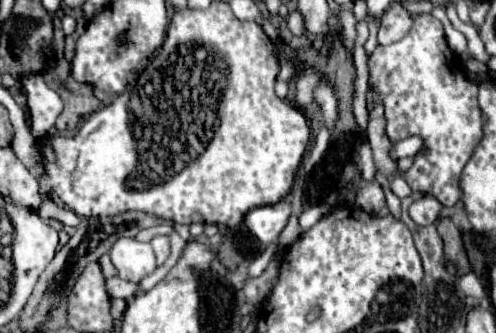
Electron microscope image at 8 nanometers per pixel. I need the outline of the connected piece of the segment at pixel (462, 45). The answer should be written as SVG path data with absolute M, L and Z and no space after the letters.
M444 24L444 30L446 30L446 40L448 40L448 46L456 52L456 54L462 54L466 52L466 38L462 32L454 30L452 24Z

